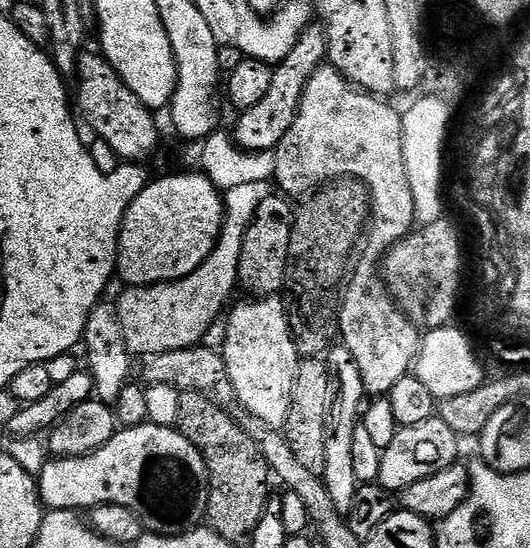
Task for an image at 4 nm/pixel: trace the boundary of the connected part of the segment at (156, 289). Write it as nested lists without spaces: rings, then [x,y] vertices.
[[[272,180],[224,190],[225,223],[217,239],[217,246],[211,251],[211,255],[207,255],[205,262],[180,281],[129,287],[124,290],[126,293],[121,298],[116,298],[115,304],[123,323],[123,335],[127,335],[130,354],[148,359],[156,353],[189,349],[206,340],[205,332],[216,323],[221,312],[226,312],[230,304],[229,296],[232,295],[233,288],[238,288],[237,272],[239,255],[243,251],[243,235],[247,235],[247,227],[253,221],[259,203],[274,196],[274,193],[275,185]]]

